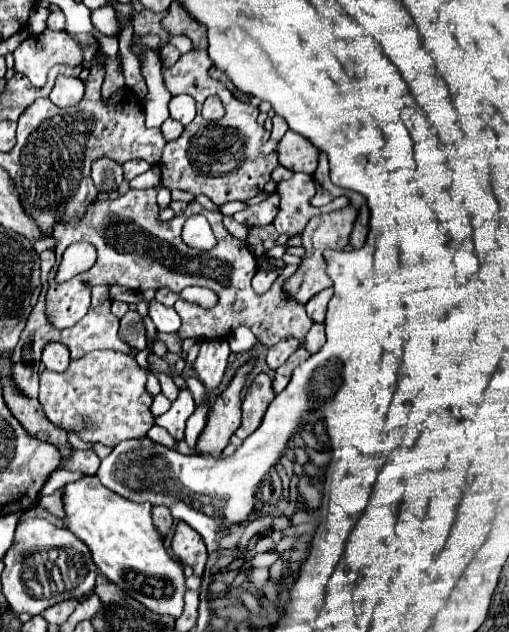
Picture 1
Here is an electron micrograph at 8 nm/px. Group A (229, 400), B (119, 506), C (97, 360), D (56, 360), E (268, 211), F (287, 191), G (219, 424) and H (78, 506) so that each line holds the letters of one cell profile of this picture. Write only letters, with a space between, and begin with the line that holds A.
A G
B H
C
D
E
F

